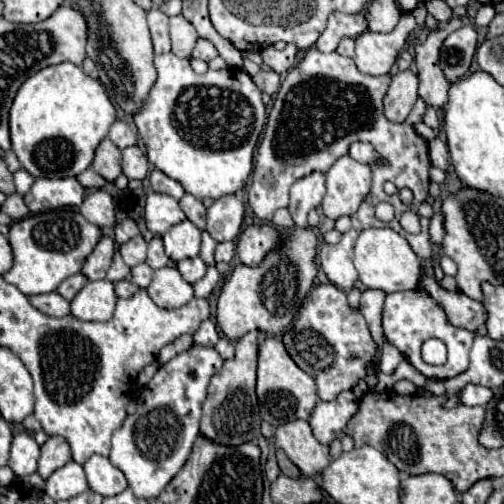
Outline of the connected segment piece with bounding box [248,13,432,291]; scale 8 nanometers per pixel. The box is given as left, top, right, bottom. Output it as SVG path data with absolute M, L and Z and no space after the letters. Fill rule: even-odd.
M361 14L354 15L330 15L328 27L316 41L316 47L310 47L306 51L306 57L290 69L286 75L274 107L268 115L264 139L258 147L258 157L254 163L252 173L252 187L248 189L248 203L254 211L254 215L262 221L272 221L272 215L280 207L288 207L288 191L290 185L312 173L312 171L328 171L328 167L342 155L348 153L350 143L354 141L366 141L372 143L380 155L388 159L388 167L374 167L374 183L368 197L362 201L360 209L352 215L352 229L342 235L342 239L336 245L324 243L320 247L320 263L326 273L326 277L340 289L350 291L358 279L358 271L352 263L352 249L360 235L360 231L370 227L390 227L396 233L400 233L412 247L412 251L420 259L428 259L432 255L432 245L428 243L428 219L420 217L422 231L418 235L410 235L400 227L400 215L404 211L418 211L422 201L428 197L428 141L416 133L416 123L422 121L428 105L420 97L420 107L414 107L406 121L392 123L384 117L384 95L390 85L390 75L372 77L358 71L356 63L350 57L342 57L338 53L322 53L335 51L340 39L350 37L356 39L360 33L368 31L368 21ZM392 181L398 189L410 187L414 191L414 205L402 207L398 195L386 195L384 183ZM380 201L388 201L396 207L396 219L390 223L382 223L374 219L374 205Z

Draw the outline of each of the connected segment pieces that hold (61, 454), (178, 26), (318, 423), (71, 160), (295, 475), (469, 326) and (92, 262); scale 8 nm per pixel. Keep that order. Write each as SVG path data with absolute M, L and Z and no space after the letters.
M50 437L50 439L42 445L42 455L40 455L40 459L38 459L38 475L40 475L42 479L48 479L56 469L64 467L70 459L72 459L72 457L70 457L66 439Z
M182 15L170 17L170 39L172 39L172 53L176 57L190 59L192 49L198 41L198 33Z
M352 391L340 393L334 401L318 401L316 411L312 411L310 417L312 433L320 443L328 445L346 427L346 423L356 411L358 411L358 399L354 397Z
M58 63L50 65L46 69L40 69L38 73L30 75L10 109L10 135L12 135L12 149L16 151L16 157L20 159L20 165L34 177L48 177L48 179L60 179L60 177L76 177L84 169L92 165L94 151L100 145L100 141L108 135L110 125L116 121L116 109L108 99L106 89L98 79L88 77L82 67L74 63Z
M282 449L276 453L276 459L278 459L278 465L280 465L280 471L282 471L286 477L292 477L292 479L300 479L300 477L302 477L300 469L286 457L286 453L284 453Z
M422 265L422 277L416 285L418 291L424 291L428 297L432 297L446 313L446 319L450 325L466 329L476 333L486 323L486 307L480 301L474 301L466 297L462 291L446 291L434 277L426 273L426 267Z
M104 235L98 245L94 247L94 251L86 257L84 265L82 265L82 275L88 279L88 281L98 281L98 279L104 279L106 277L106 271L112 263L112 255L114 255L114 241Z

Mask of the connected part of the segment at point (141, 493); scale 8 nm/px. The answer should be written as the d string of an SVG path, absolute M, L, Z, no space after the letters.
M192 345L188 351L182 351L156 371L140 393L136 415L126 417L122 427L114 431L110 461L124 473L138 499L156 499L172 475L186 463L192 443L200 433L206 387L222 363L224 359L214 347Z

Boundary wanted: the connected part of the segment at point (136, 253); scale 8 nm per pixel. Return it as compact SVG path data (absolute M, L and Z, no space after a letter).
M136 235L128 243L120 245L120 255L128 267L136 267L146 261L146 241L142 235Z

